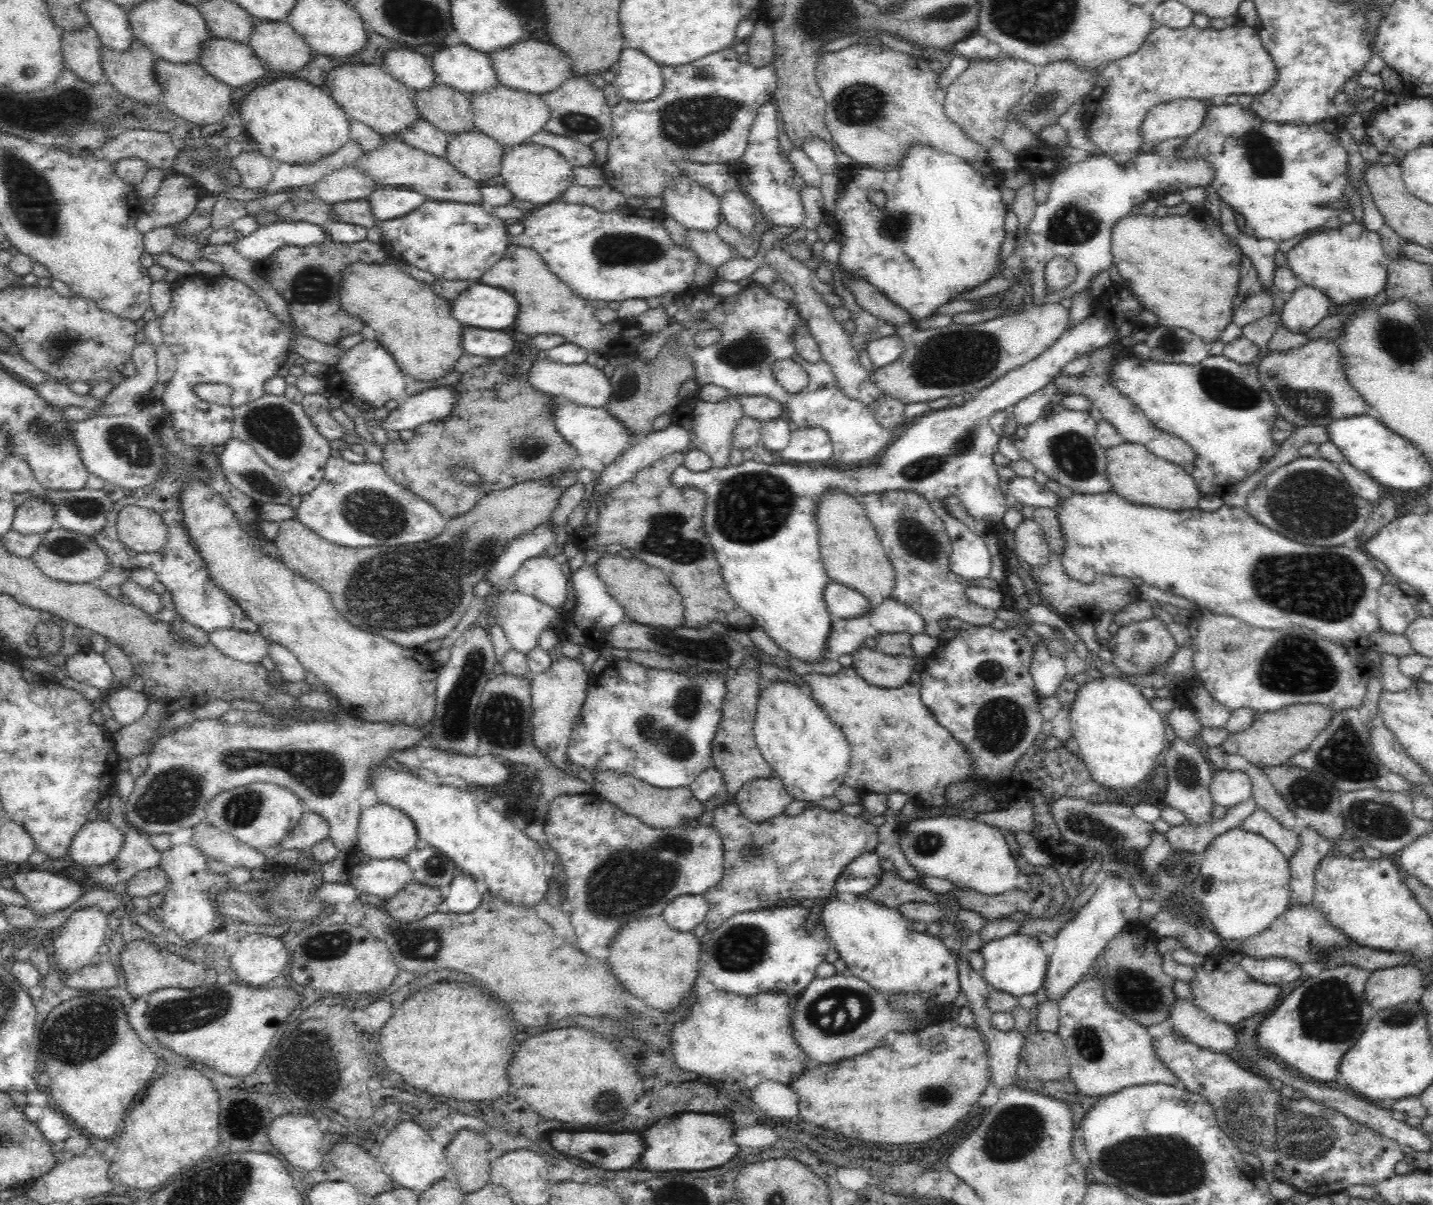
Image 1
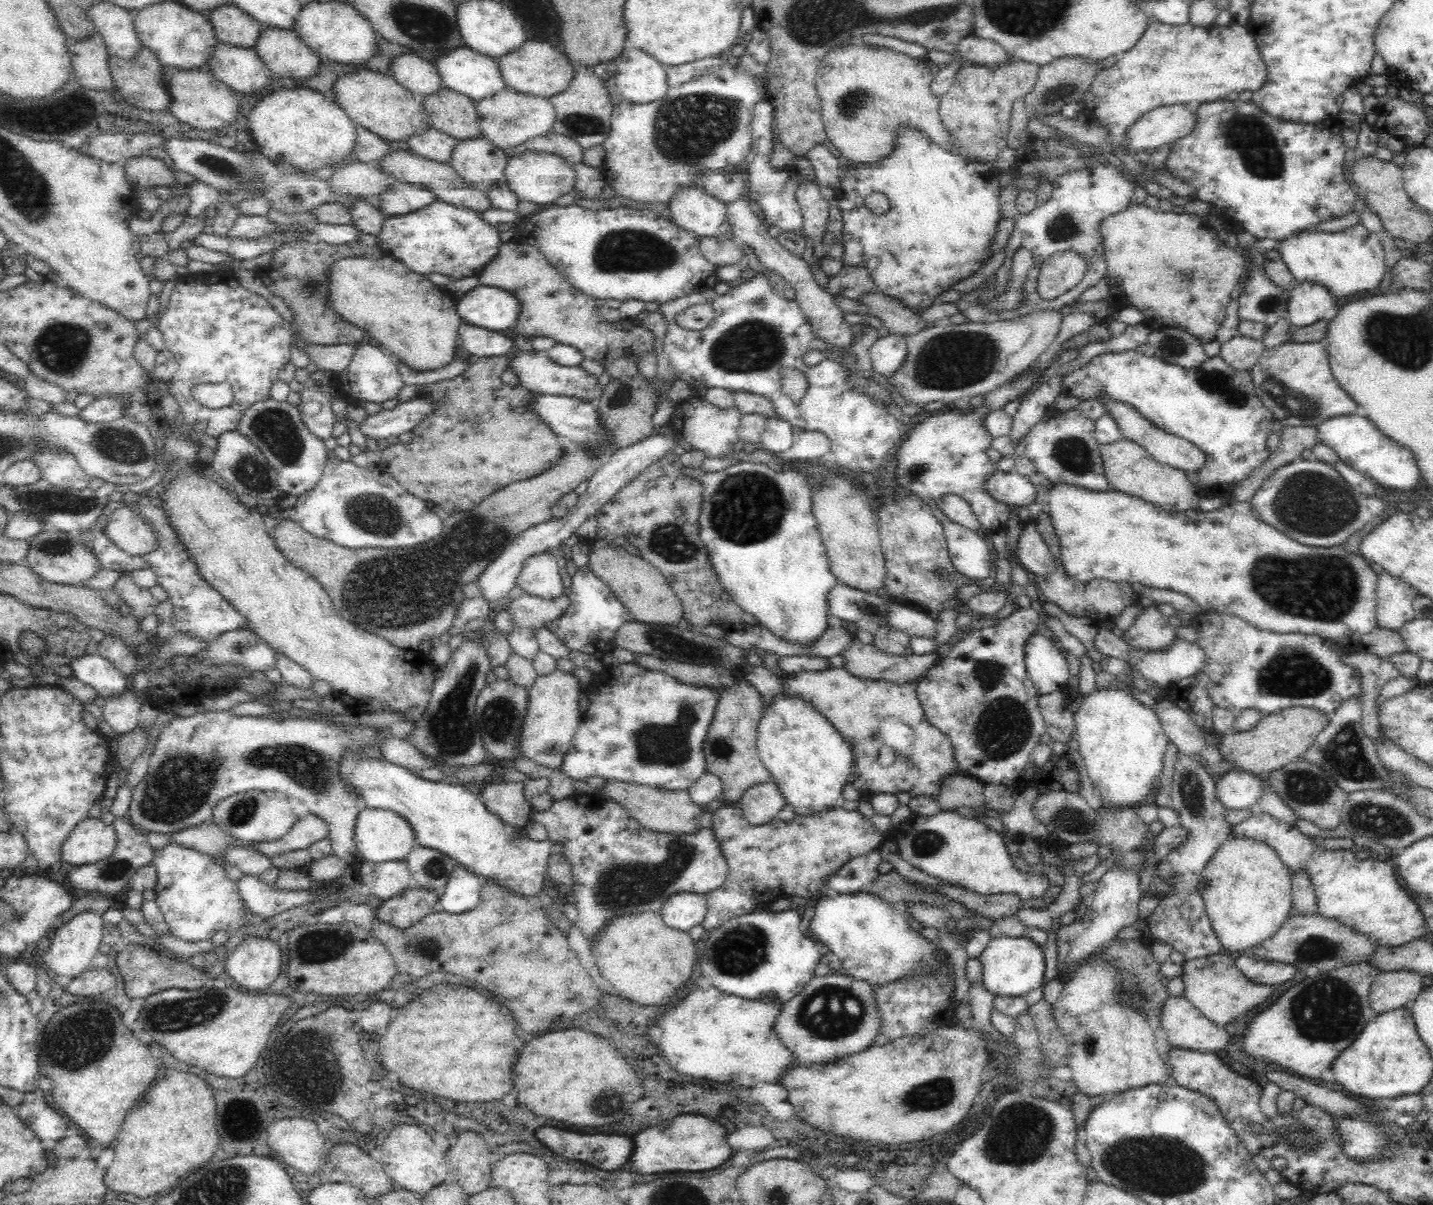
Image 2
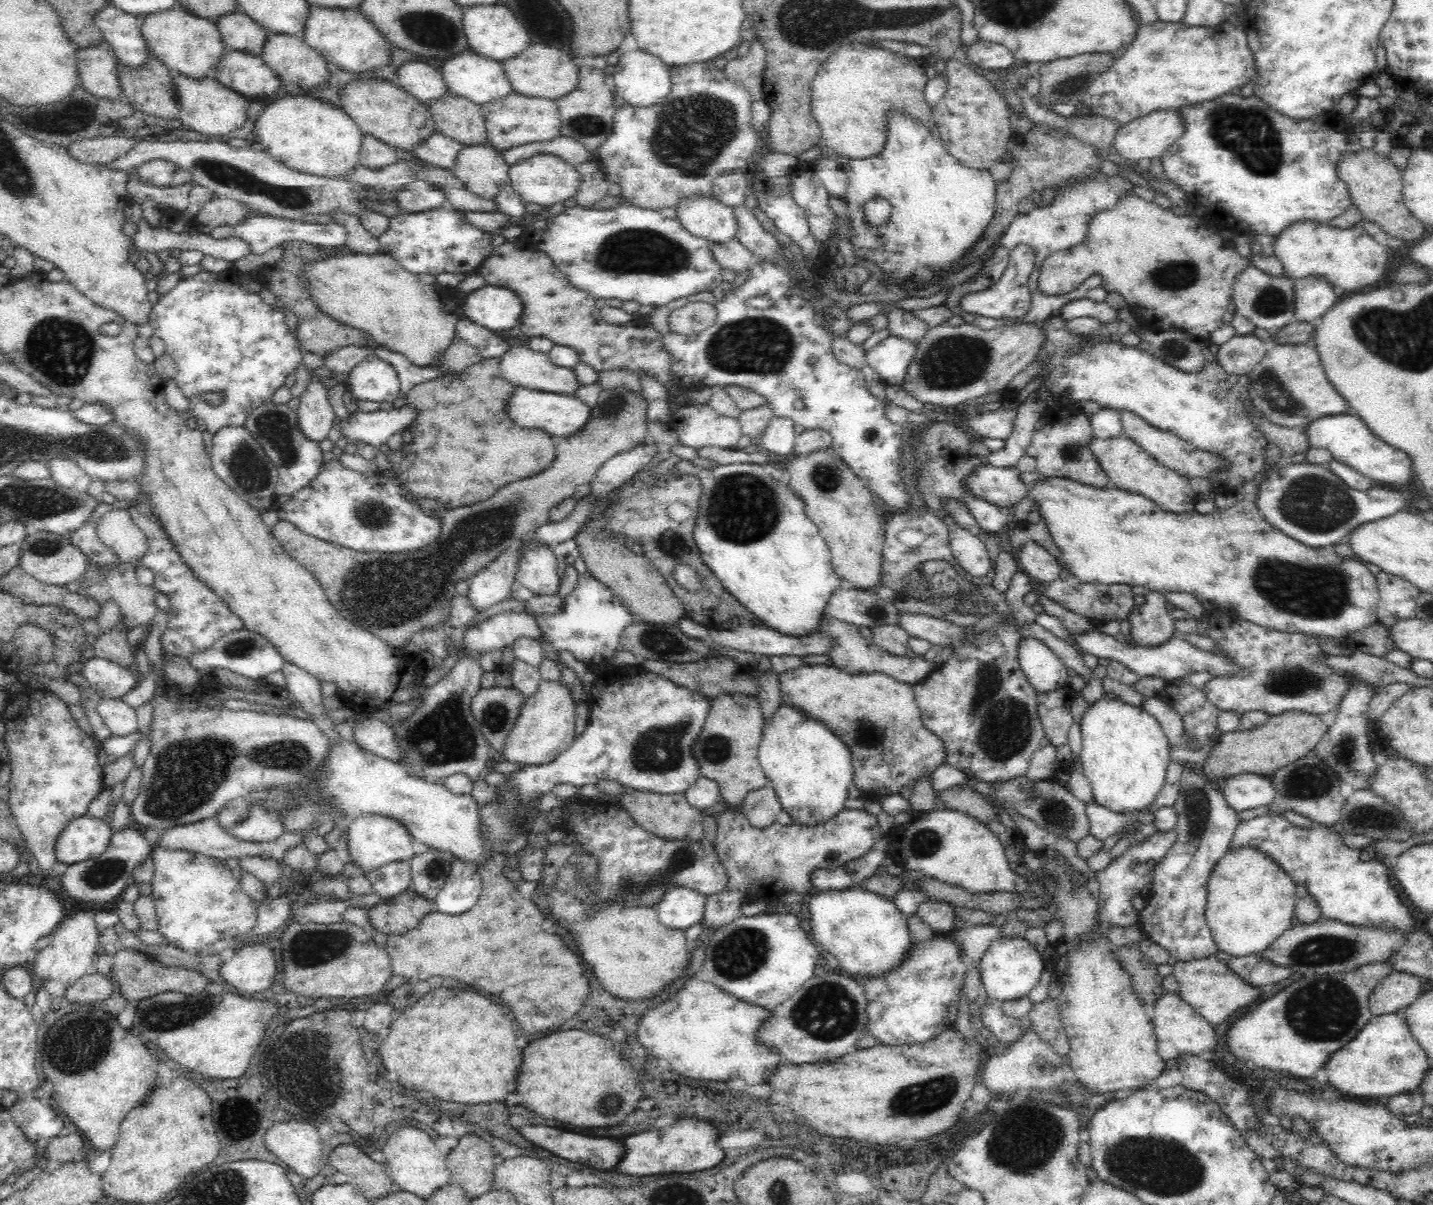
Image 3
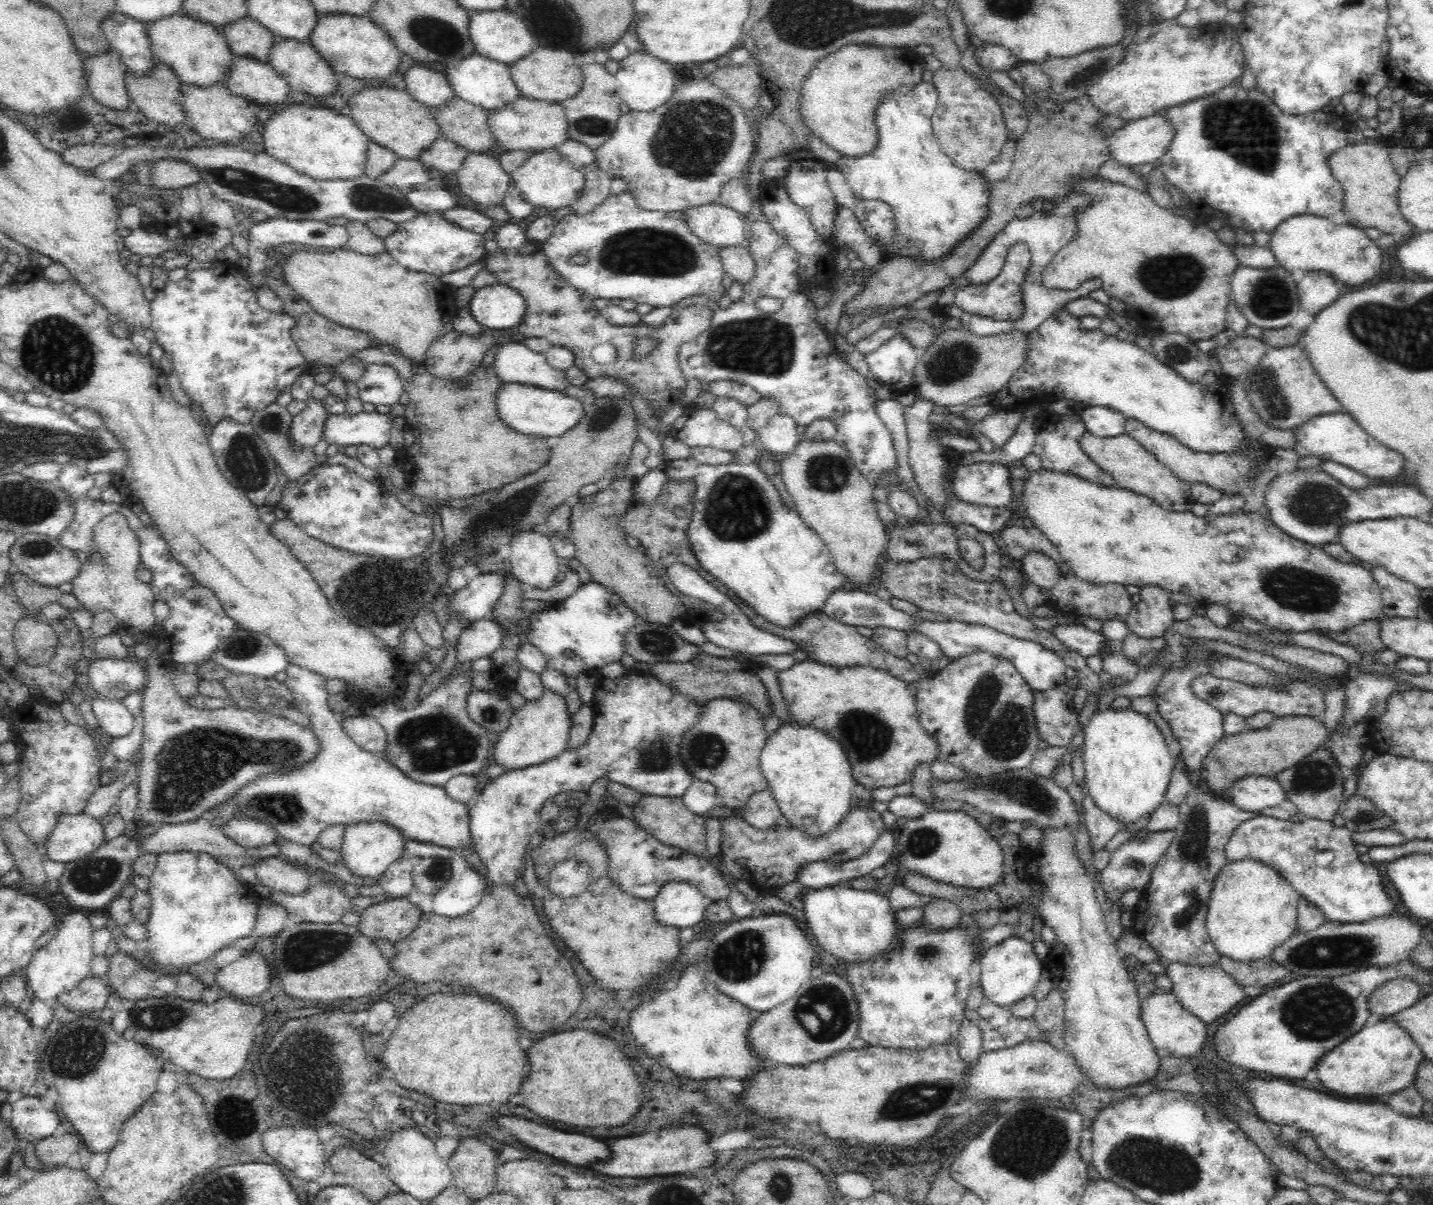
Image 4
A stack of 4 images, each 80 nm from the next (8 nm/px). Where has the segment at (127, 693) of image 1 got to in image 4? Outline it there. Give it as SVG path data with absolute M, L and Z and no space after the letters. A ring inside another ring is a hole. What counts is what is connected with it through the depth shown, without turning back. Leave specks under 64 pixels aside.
M99 696L92 701L91 707L96 718L98 733L118 738L132 732L134 717L120 699Z

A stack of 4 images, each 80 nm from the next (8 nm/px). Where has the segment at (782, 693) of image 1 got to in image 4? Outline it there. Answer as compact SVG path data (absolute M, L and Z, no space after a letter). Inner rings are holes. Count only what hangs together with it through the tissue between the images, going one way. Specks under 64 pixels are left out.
M792 720L791 724L780 725L775 735L769 735L765 747L759 756L762 774L768 788L779 806L780 812L791 826L808 837L818 838L831 833L851 809L853 783L856 781L851 773L850 763L842 745L828 738L826 733L810 726L800 726Z

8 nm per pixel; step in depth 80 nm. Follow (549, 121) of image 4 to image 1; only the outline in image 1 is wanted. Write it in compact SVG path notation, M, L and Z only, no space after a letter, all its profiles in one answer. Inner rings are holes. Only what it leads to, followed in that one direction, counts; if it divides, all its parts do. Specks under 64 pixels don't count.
M502 85L482 94L470 95L469 99L475 130L492 137L506 149L526 143L531 136L544 130L551 117L549 106L542 100L541 95L512 90Z

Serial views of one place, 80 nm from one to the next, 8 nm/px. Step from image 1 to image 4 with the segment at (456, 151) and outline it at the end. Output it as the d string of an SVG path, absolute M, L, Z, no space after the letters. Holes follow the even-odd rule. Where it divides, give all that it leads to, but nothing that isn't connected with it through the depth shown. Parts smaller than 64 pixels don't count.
M469 152L455 173L460 192L474 203L475 208L480 207L480 212L503 206L511 175L502 170L495 152Z

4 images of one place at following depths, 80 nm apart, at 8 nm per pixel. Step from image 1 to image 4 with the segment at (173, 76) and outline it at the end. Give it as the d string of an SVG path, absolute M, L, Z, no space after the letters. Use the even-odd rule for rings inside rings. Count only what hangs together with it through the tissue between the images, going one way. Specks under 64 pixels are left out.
M181 84L183 107L186 113L186 124L195 130L202 138L216 140L216 144L232 144L243 140L252 132L256 124L254 105L246 99L232 94L225 84L217 84L208 88Z

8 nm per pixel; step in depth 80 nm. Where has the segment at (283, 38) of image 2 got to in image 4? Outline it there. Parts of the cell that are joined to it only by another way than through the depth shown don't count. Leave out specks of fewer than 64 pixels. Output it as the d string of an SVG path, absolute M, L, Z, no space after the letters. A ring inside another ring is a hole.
M275 38L269 63L278 75L288 82L291 90L305 92L314 98L324 98L334 94L338 88L340 78L329 66L329 62L308 41Z

